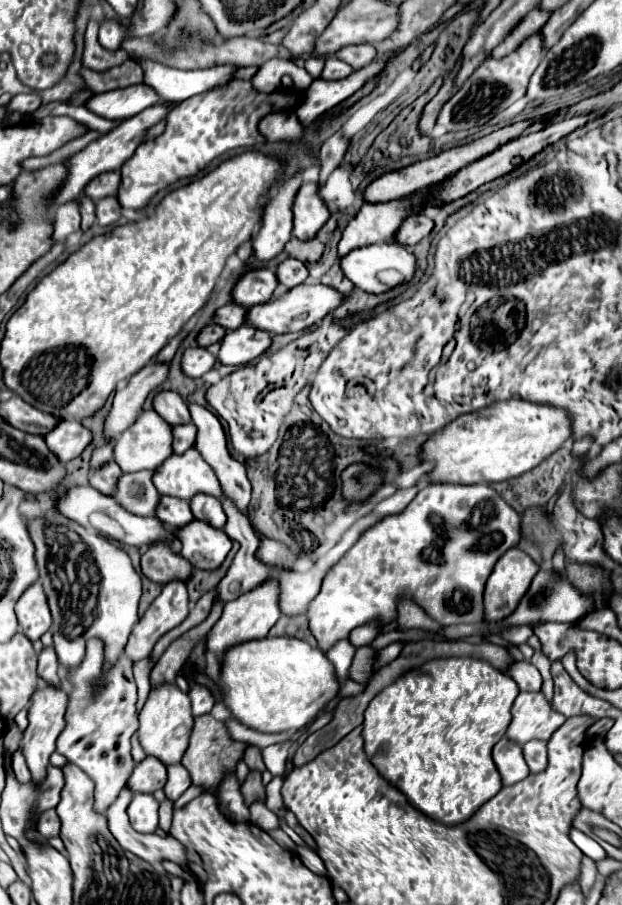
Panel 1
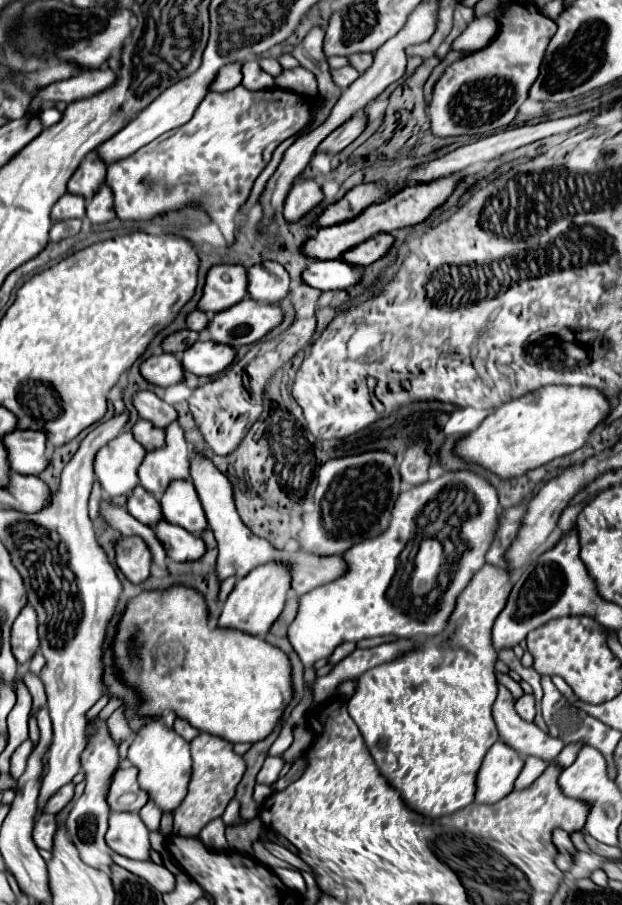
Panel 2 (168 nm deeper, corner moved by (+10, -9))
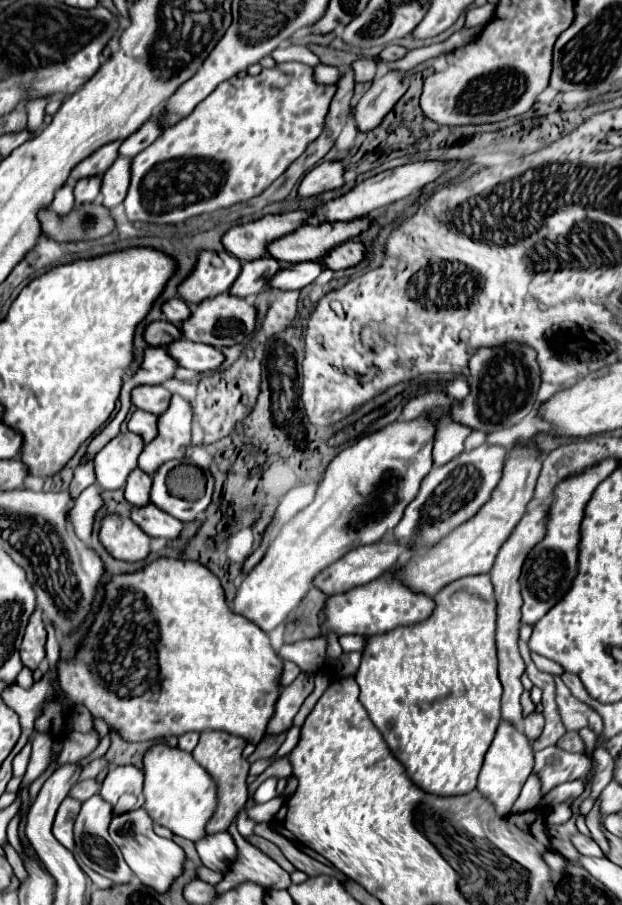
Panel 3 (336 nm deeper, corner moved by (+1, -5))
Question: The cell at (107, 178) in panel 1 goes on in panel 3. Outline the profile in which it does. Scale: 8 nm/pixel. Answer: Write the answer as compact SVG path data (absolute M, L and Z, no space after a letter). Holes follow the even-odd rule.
M109 142L107 146L101 146L97 152L93 152L89 158L85 158L83 162L79 162L73 168L71 180L83 180L83 178L91 178L91 176L101 178L107 172L107 168L115 162L119 146L121 146L121 142Z

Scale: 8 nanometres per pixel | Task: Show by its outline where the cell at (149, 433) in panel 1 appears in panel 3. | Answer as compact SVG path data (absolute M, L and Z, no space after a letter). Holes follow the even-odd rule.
M119 432L95 454L97 484L103 490L125 488L129 472L137 468L137 458L143 452L145 442L133 432Z

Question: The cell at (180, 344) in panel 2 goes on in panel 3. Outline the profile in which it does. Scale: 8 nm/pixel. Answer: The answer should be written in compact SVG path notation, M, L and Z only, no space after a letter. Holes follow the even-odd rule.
M151 322L145 330L145 340L151 346L167 348L173 340L181 338L181 328L169 322Z

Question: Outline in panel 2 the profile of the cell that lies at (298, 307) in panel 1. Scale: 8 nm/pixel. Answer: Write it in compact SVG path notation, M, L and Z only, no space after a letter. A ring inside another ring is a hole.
M252 298L240 300L226 312L218 312L208 322L204 330L208 338L216 344L226 344L232 348L258 342L272 328L282 322L282 312L274 304L258 304Z

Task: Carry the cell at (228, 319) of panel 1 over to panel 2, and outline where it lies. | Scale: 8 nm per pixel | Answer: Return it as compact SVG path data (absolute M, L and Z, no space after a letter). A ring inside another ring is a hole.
M192 310L192 312L186 316L186 326L188 326L190 330L194 330L194 332L202 332L202 330L206 328L206 324L208 324L208 318L206 318L206 314L200 312L200 310Z

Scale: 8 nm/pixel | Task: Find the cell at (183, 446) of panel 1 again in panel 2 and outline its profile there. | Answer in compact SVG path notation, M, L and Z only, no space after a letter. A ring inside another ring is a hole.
M138 420L132 428L132 434L134 438L150 452L150 450L156 450L160 446L164 446L164 430L162 428L156 428L152 422L148 420Z

